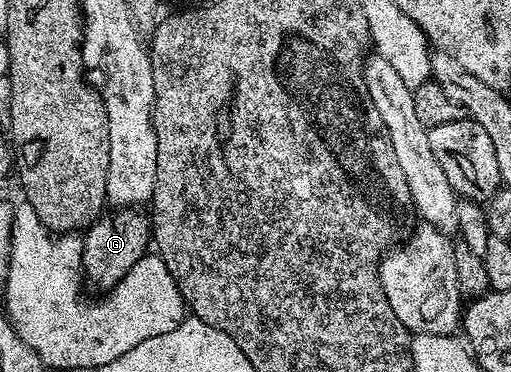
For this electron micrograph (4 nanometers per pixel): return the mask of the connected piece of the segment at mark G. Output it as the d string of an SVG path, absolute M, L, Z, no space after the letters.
M118 208L114 215L103 216L85 231L82 238L82 272L87 283L90 282L105 292L113 288L141 258L145 258L152 242L152 222L142 215L138 208Z

